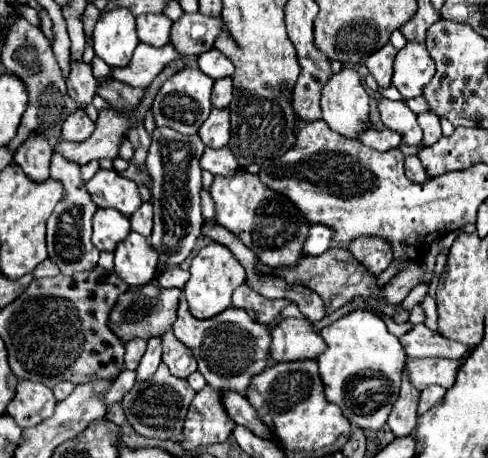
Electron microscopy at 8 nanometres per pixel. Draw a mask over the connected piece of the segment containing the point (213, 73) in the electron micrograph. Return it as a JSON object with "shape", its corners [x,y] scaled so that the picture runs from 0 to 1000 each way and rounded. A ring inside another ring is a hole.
{"shape":[[[430,107],[426,116],[414,116],[406,124],[406,146],[439,177],[480,164],[480,138],[463,120],[455,120],[447,107]]]}

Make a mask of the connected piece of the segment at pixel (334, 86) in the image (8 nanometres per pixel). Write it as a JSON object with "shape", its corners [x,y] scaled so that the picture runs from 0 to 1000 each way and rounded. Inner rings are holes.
{"shape":[[[701,151],[660,194],[660,260],[709,303],[734,303],[754,273],[754,207],[730,155]]]}

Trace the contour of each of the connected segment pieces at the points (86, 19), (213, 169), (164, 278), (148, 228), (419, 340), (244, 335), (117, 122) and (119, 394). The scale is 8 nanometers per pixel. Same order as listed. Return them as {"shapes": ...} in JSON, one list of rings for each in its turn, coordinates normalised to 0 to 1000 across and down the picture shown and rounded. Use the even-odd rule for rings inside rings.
{"shapes":[[[[182,7],[168,41],[168,50],[172,50],[172,72],[176,72],[176,81],[180,81],[180,94],[189,94],[189,63],[193,63],[193,55],[197,55],[201,37],[205,37],[205,24],[201,24],[201,17],[197,17],[193,9]]],[[[459,321],[459,325],[422,325],[414,347],[410,347],[410,365],[418,373],[430,373],[434,382],[455,382],[455,386],[475,386],[492,369],[488,352],[480,347],[480,338],[467,321]]],[[[348,583],[348,587],[340,587],[340,592],[324,605],[324,622],[336,627],[336,631],[352,631],[352,627],[373,631],[373,627],[381,622],[385,605],[389,605],[385,592],[365,587],[365,583]]],[[[291,443],[291,452],[266,474],[270,504],[307,517],[311,509],[311,443]]],[[[852,710],[840,727],[824,731],[824,758],[832,762],[836,779],[947,784],[963,766],[959,753],[910,740],[898,727],[881,723],[873,710]]],[[[369,648],[365,697],[352,710],[352,727],[393,766],[398,784],[406,788],[406,810],[418,819],[422,836],[443,849],[496,858],[508,845],[508,832],[525,814],[537,814],[549,797],[555,718],[529,701],[516,701],[496,675],[471,670],[434,697],[402,697],[385,679],[381,653]]],[[[373,129],[357,133],[352,142],[344,142],[344,146],[340,146],[340,151],[336,151],[320,172],[316,172],[316,181],[299,194],[299,212],[295,212],[295,221],[287,225],[287,234],[283,234],[275,247],[266,247],[266,251],[246,251],[246,247],[238,247],[230,234],[225,234],[225,238],[217,238],[217,242],[205,242],[205,255],[201,255],[197,282],[193,282],[193,290],[184,295],[184,303],[180,303],[180,308],[172,308],[172,312],[135,312],[135,308],[119,308],[107,325],[111,325],[115,334],[123,334],[131,347],[152,352],[152,356],[160,356],[160,360],[176,360],[176,356],[184,356],[184,352],[193,352],[193,347],[201,352],[201,347],[234,347],[234,343],[242,343],[242,321],[246,321],[250,303],[258,299],[262,273],[295,260],[299,242],[303,242],[303,238],[307,238],[307,229],[311,229],[311,216],[316,216],[320,199],[332,190],[332,181],[336,181],[344,168],[352,168],[352,164],[357,164],[361,155],[369,155],[369,151],[377,151],[377,133],[373,133]]],[[[254,806],[242,823],[238,823],[238,832],[234,832],[234,841],[217,854],[217,862],[213,862],[213,876],[217,876],[217,884],[225,889],[230,880],[238,880],[238,876],[250,876],[250,867],[270,849],[270,841],[275,841],[275,832],[279,832],[279,810],[262,810],[262,806]]]]}

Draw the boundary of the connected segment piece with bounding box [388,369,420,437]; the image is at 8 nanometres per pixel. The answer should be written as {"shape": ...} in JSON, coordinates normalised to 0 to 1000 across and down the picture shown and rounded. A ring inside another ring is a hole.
{"shape":[[[828,806],[820,867],[807,880],[799,910],[795,910],[795,932],[803,937],[803,945],[811,954],[828,954],[828,950],[848,945],[852,924],[857,924],[857,906],[852,906],[857,867],[861,867],[861,854],[852,845],[844,845],[844,836],[836,836],[836,810]]]}

